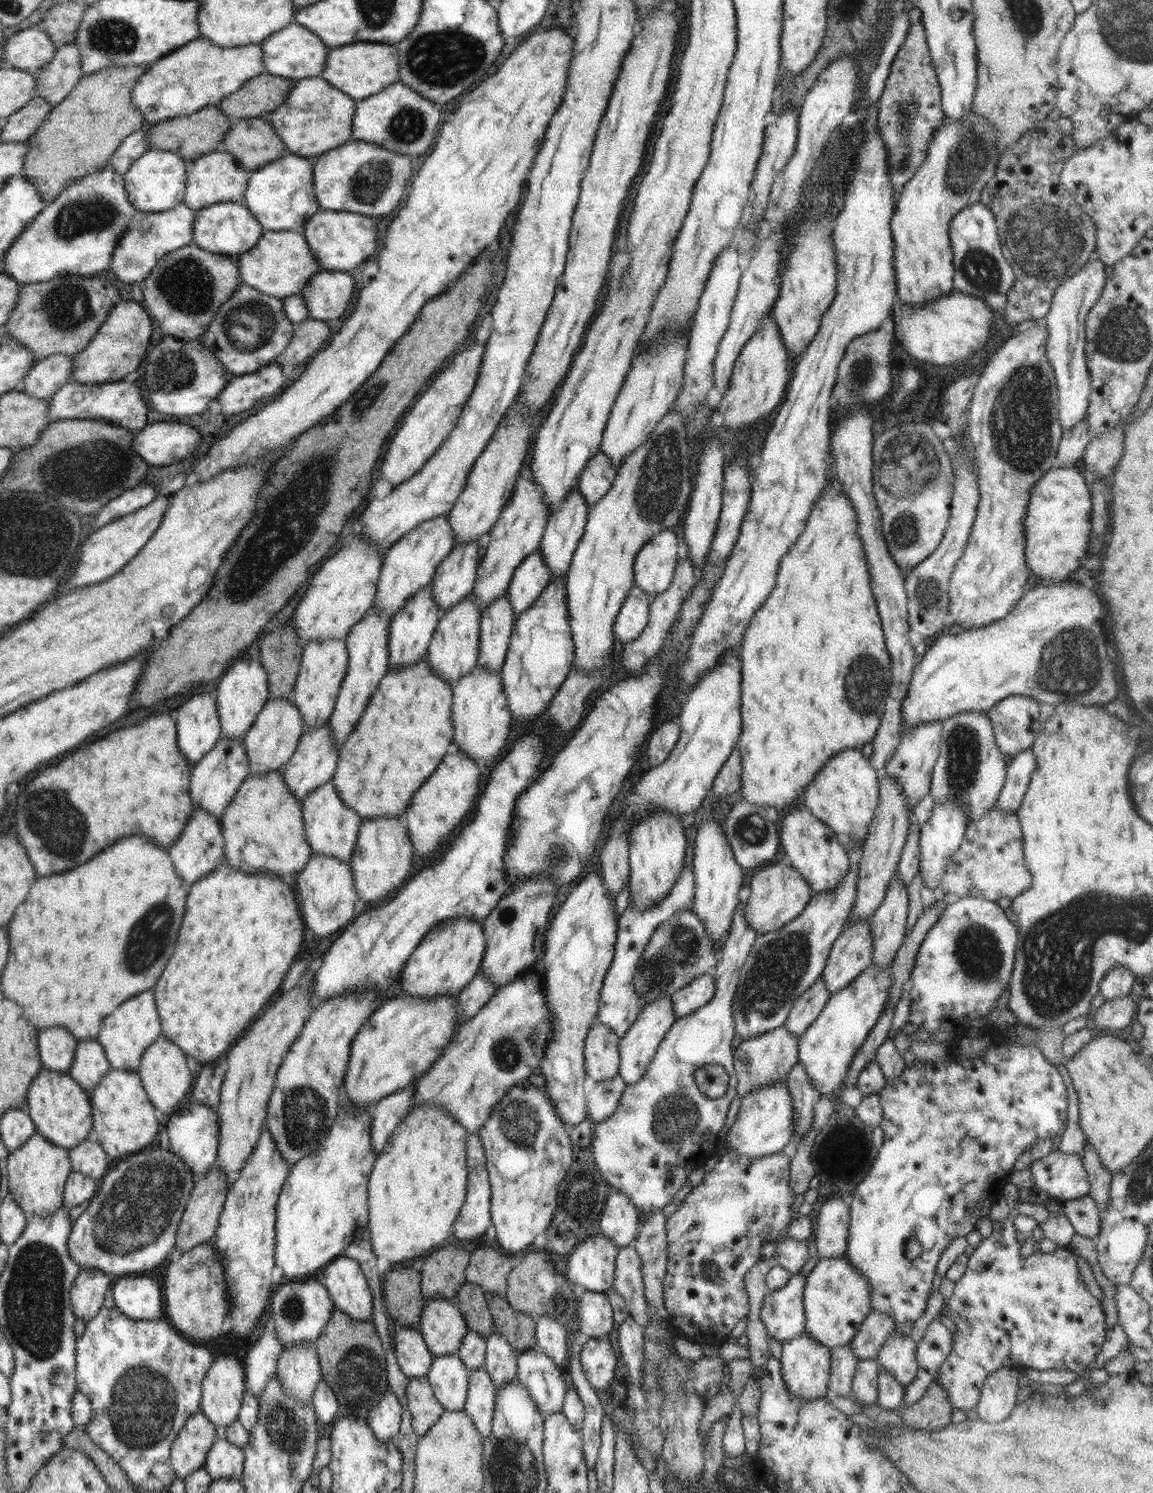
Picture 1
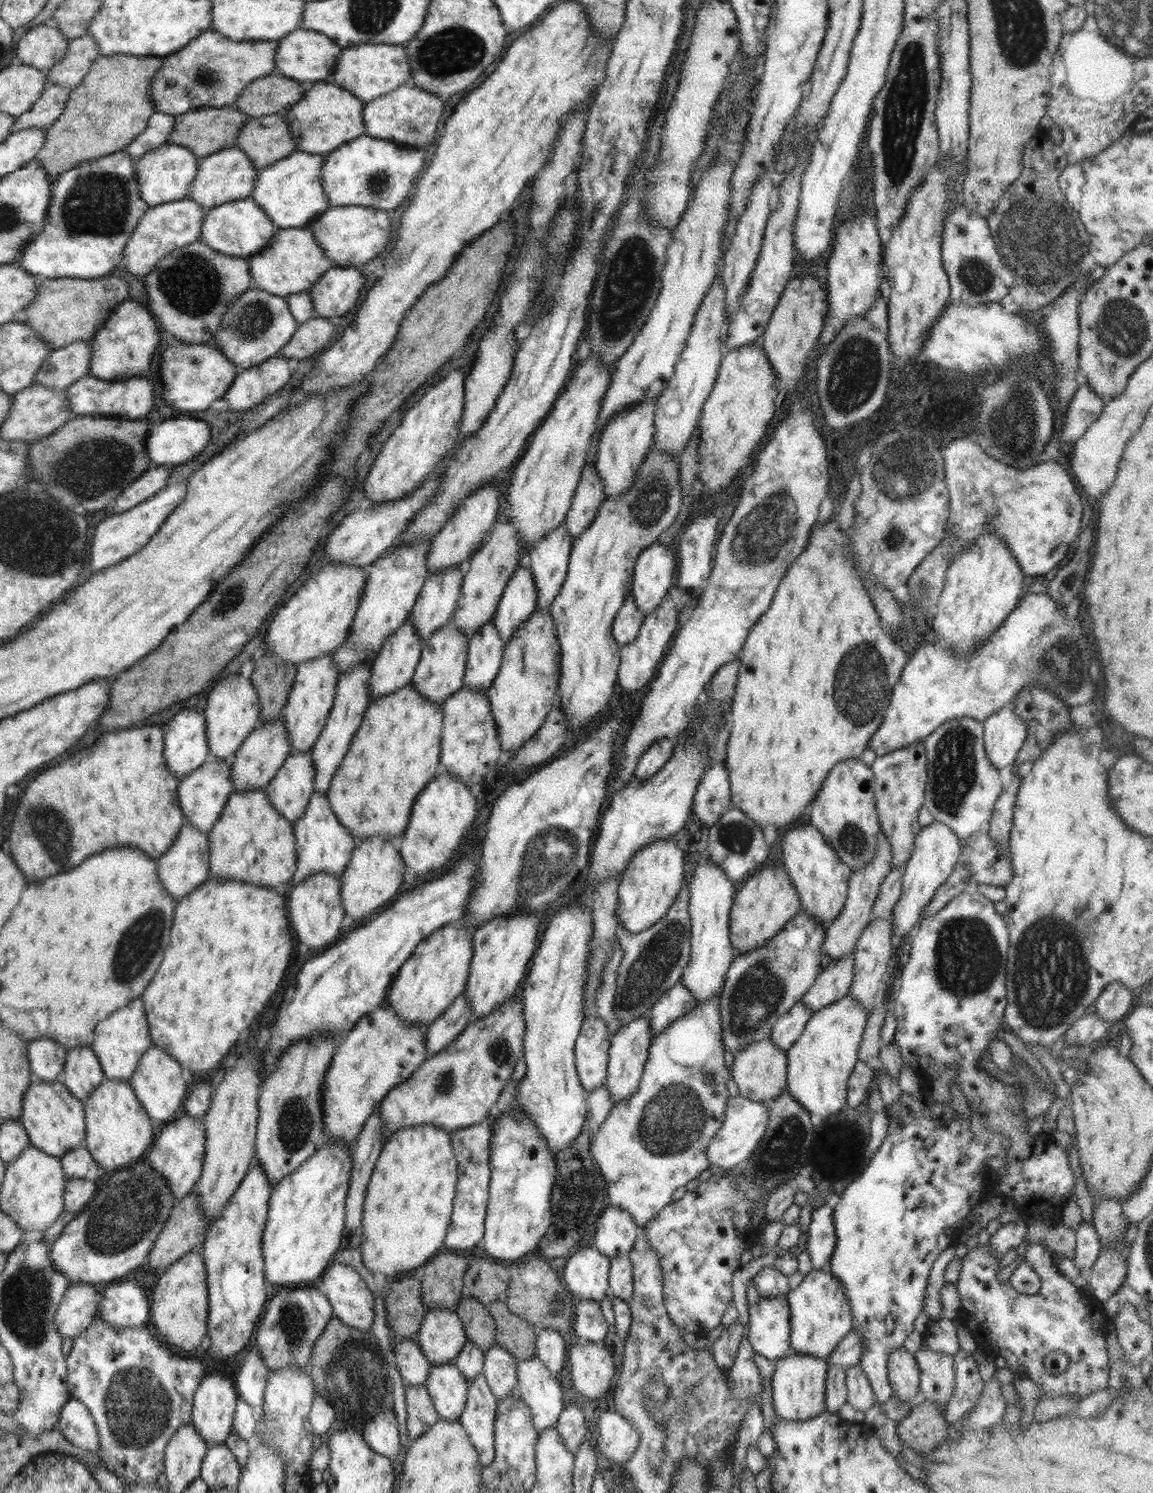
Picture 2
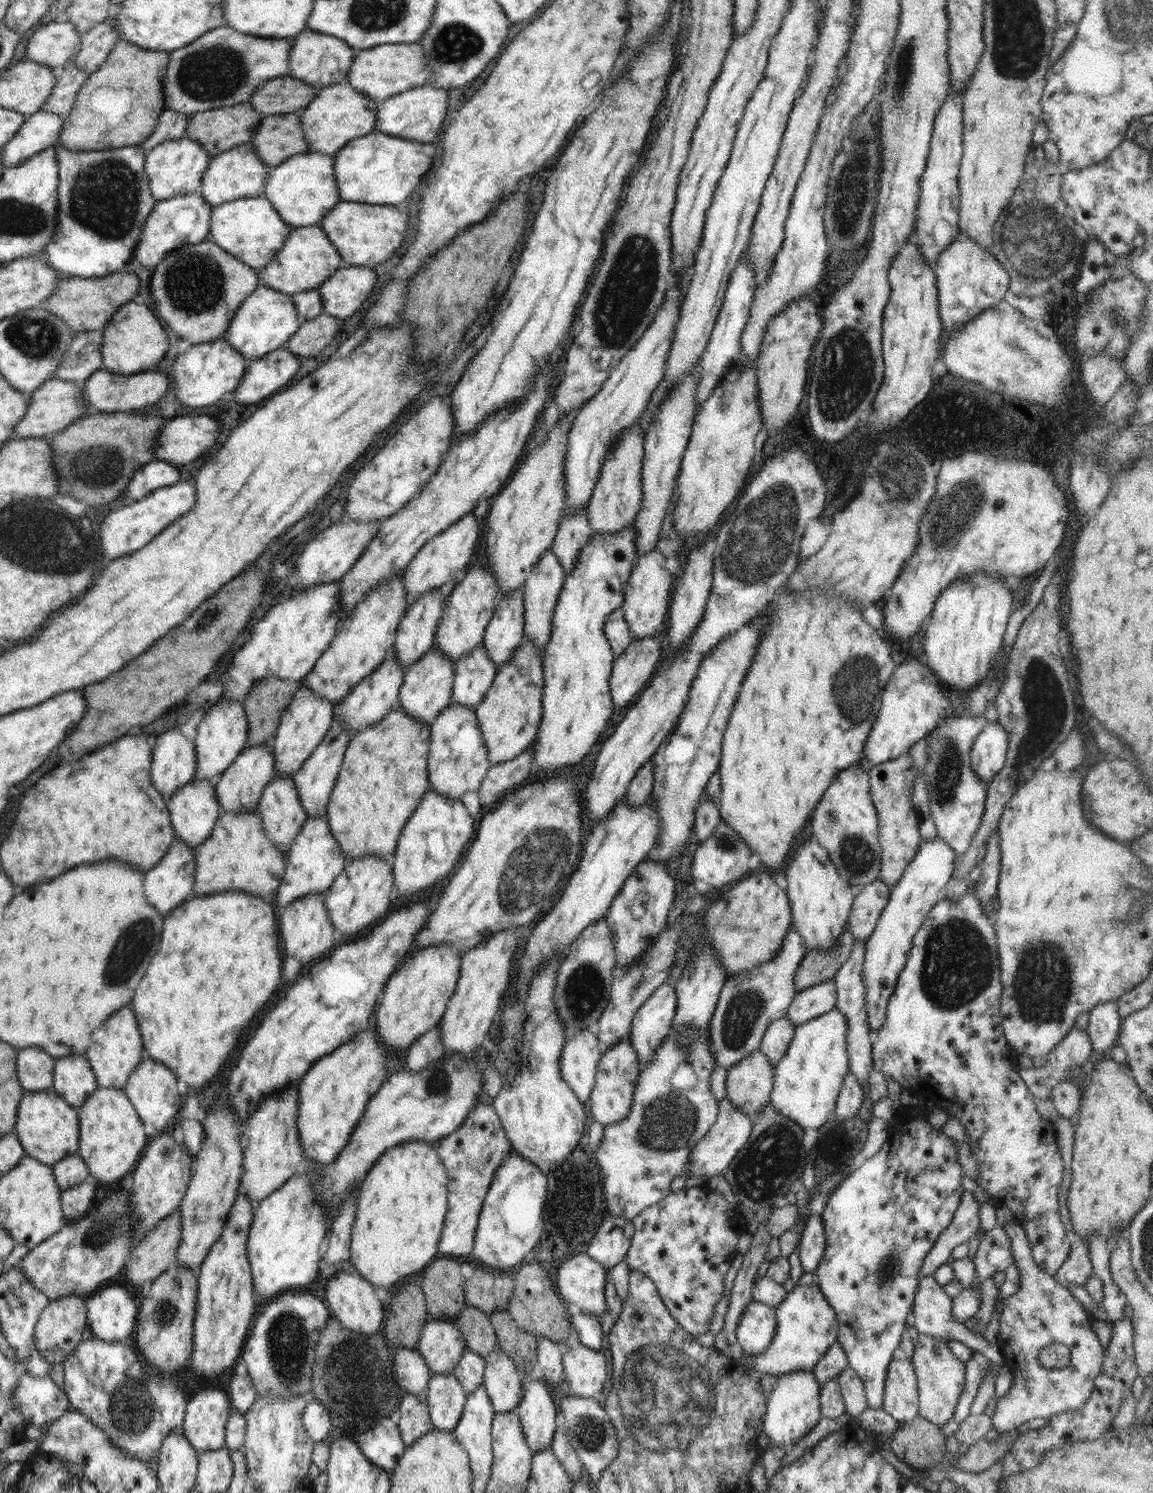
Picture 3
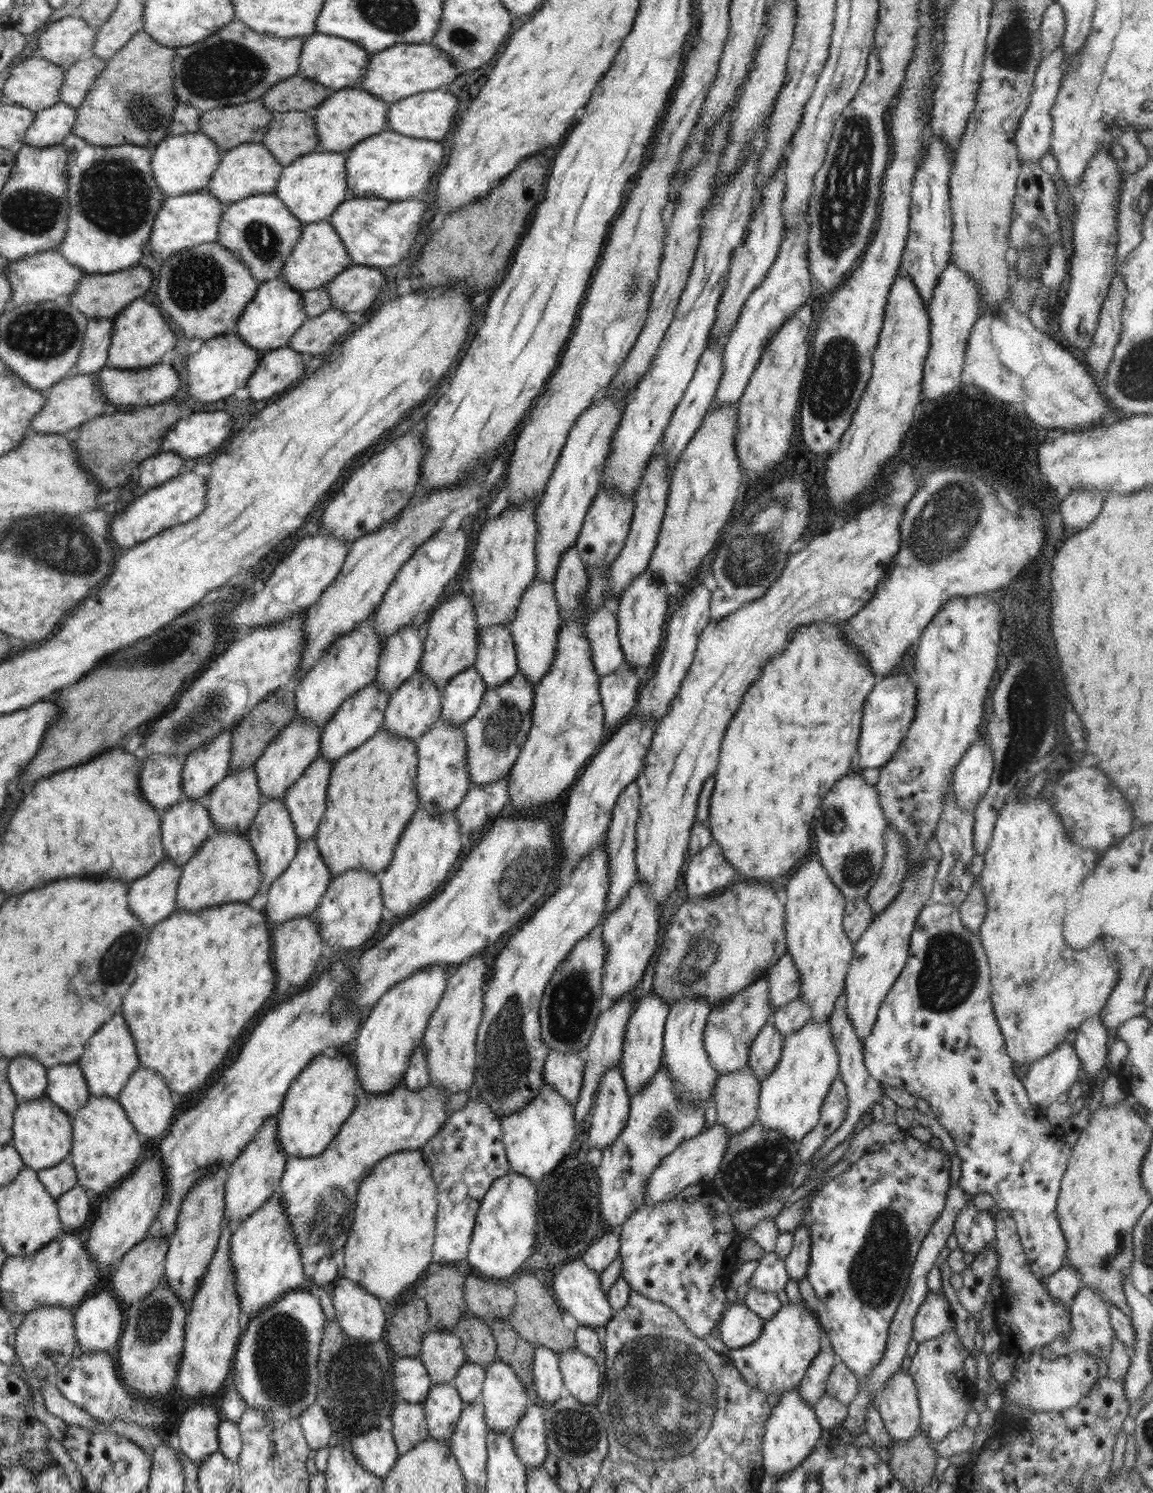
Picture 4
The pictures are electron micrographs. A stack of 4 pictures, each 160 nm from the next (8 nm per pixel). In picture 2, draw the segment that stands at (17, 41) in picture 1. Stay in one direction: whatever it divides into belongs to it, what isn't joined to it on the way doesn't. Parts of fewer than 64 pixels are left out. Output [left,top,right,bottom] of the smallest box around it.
[13,25,69,74]

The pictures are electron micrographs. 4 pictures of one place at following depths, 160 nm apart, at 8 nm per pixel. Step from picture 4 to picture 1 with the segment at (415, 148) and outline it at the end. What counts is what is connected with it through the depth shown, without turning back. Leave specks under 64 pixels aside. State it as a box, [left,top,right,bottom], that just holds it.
[313,138,417,219]

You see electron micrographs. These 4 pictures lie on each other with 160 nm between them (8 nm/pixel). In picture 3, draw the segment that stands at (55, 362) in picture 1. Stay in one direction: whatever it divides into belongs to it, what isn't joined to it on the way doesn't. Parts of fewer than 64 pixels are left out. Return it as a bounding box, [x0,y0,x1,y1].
[54,331,102,386]

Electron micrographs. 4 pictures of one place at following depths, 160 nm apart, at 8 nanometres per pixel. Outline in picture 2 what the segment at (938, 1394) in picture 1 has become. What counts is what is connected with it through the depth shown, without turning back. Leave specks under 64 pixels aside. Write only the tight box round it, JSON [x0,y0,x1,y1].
[896,1400,948,1456]

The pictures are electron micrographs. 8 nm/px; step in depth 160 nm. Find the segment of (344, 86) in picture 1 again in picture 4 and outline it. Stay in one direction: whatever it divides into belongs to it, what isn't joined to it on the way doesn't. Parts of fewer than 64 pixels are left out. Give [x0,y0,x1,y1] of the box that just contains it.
[358,44,459,105]

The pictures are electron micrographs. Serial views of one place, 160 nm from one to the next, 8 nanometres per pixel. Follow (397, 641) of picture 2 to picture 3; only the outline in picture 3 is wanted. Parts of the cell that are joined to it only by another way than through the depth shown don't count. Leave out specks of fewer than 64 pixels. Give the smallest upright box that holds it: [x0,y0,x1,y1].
[334,650,405,735]

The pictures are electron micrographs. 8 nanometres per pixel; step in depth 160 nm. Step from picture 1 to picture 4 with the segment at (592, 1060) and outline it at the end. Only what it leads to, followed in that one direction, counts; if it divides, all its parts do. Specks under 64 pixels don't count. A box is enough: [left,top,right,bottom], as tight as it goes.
[543,1049,584,1104]

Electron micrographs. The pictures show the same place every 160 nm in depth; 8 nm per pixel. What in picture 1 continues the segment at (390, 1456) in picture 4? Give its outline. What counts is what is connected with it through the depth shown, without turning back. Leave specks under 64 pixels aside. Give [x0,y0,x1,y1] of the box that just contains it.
[366,1386,402,1442]

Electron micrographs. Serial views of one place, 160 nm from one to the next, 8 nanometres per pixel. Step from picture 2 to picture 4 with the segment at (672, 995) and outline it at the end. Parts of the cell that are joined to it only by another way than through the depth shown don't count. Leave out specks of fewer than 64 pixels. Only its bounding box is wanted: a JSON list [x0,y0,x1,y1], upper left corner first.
[620,991,670,1096]

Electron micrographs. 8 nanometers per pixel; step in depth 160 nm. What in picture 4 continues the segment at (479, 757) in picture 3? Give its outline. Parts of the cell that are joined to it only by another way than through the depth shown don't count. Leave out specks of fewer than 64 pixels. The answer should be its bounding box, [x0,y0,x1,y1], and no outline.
[416,717,470,815]

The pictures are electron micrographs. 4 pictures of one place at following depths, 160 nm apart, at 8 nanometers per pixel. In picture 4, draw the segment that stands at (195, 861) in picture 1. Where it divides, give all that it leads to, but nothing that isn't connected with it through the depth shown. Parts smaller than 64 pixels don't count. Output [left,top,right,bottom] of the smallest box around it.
[130,856,181,927]

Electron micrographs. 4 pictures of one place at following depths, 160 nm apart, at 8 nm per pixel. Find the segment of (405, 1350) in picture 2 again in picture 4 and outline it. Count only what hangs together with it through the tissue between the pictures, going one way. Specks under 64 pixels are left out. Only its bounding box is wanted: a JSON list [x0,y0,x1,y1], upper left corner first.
[394,1356,433,1404]

